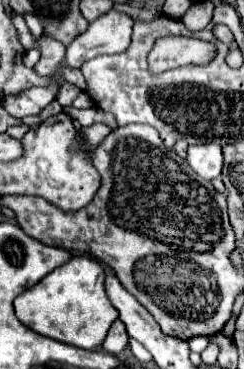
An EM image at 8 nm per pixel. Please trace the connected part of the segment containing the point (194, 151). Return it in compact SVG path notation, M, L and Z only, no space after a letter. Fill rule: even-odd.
M221 144L189 146L187 162L191 164L191 168L201 178L213 180L213 178L221 176L221 168L223 168L223 150L221 150Z

